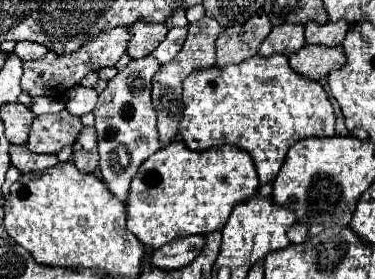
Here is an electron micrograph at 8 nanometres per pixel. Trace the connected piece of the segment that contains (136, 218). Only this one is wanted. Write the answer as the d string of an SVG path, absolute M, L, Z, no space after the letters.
M171 142L167 148L151 154L137 170L127 200L127 228L149 248L161 248L171 240L191 234L209 234L221 230L233 212L233 208L251 196L259 188L259 178L251 156L235 146L215 146L205 152L193 152L183 142Z

